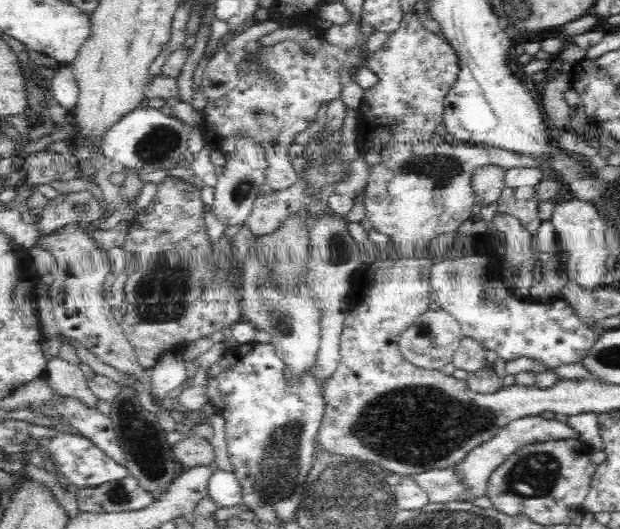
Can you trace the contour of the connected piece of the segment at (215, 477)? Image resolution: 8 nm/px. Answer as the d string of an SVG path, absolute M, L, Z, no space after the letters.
M219 469L210 476L208 495L216 501L218 507L235 506L243 503L243 491L234 473Z

